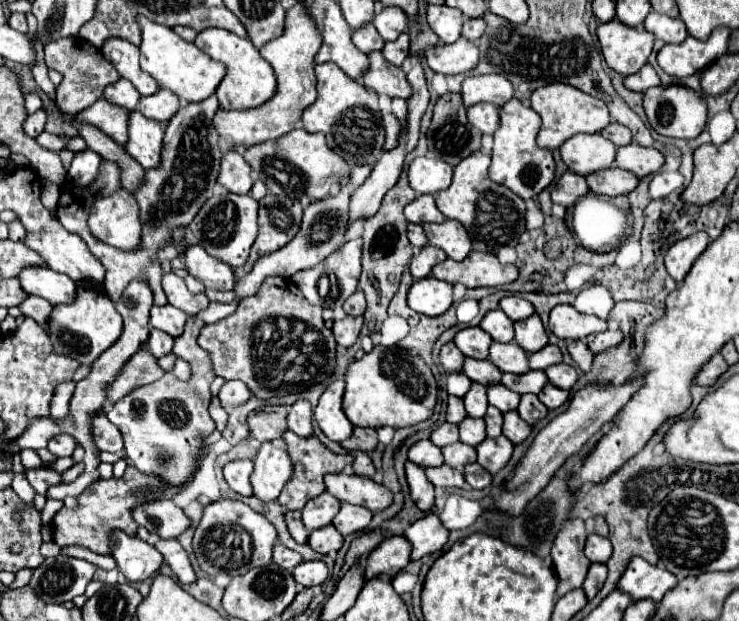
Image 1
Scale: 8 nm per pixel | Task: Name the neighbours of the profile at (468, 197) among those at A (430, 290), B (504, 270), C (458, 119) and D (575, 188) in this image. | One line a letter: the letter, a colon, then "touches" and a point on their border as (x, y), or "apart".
A: apart
B: touches (483, 251)
C: touches (466, 156)
D: apart

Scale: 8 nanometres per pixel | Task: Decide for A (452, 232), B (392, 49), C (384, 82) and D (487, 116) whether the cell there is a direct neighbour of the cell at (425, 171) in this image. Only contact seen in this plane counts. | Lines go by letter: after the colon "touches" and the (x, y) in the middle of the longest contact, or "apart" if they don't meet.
A: apart
B: apart
C: apart
D: apart

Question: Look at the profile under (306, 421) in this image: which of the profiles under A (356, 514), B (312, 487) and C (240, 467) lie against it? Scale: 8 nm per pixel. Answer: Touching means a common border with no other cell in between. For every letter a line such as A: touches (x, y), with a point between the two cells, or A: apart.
A: apart
B: touches (298, 434)
C: apart

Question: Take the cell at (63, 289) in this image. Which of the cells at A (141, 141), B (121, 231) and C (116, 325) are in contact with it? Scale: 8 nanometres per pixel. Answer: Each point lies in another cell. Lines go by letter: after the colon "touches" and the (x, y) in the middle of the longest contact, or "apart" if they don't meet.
A: apart
B: apart
C: touches (68, 302)

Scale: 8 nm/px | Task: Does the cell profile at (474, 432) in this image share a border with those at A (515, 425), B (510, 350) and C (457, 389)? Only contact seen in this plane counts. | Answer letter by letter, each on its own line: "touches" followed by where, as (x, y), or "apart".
A: apart
B: apart
C: apart

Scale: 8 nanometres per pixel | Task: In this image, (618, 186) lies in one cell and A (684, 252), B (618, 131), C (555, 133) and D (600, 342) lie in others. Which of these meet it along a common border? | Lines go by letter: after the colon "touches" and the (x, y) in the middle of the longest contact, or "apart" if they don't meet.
A: apart
B: apart
C: apart
D: apart

